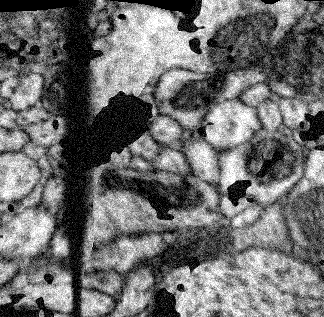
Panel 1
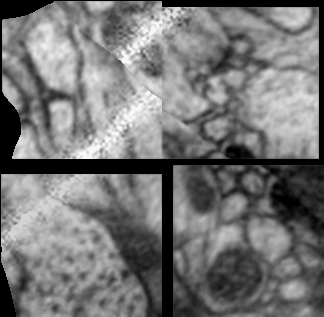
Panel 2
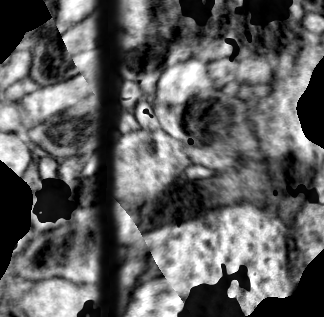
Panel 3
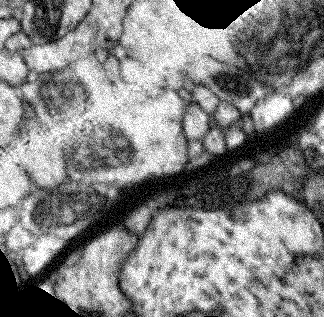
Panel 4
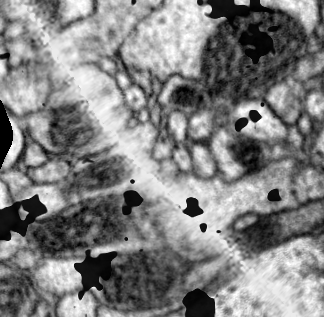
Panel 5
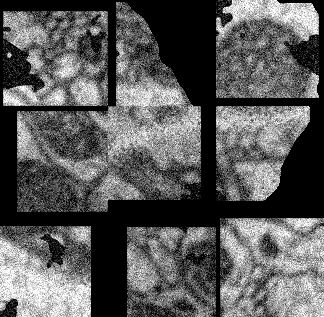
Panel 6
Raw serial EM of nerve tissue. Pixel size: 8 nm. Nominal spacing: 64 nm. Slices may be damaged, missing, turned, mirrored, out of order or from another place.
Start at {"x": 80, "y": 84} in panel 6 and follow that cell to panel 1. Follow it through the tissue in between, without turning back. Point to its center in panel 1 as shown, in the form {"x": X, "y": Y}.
{"x": 164, "y": 129}

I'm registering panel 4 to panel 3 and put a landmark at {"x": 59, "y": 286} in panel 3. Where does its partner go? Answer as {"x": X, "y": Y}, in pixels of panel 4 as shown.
{"x": 51, "y": 243}

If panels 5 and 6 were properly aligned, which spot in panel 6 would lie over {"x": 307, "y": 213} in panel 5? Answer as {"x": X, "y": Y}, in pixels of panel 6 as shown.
{"x": 162, "y": 181}

